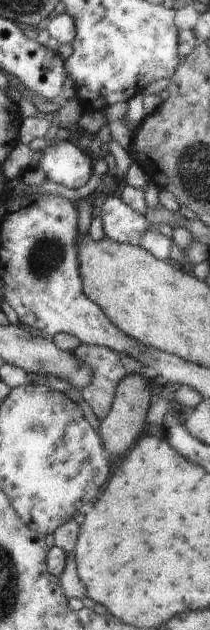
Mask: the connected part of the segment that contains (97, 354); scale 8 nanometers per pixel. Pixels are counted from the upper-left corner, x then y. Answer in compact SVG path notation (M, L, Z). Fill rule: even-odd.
M80 343L72 354L78 361L86 363L87 367L93 370L93 377L91 381L81 389L81 394L82 398L88 402L88 406L92 408L94 416L96 416L100 422L104 420L109 413L115 395L115 388L117 384L121 382L122 378L127 377L130 373L140 373L143 377L154 375L154 370L148 368L148 366L144 366L142 362L132 359L131 357L126 357L125 355L120 355L106 347L90 346Z

